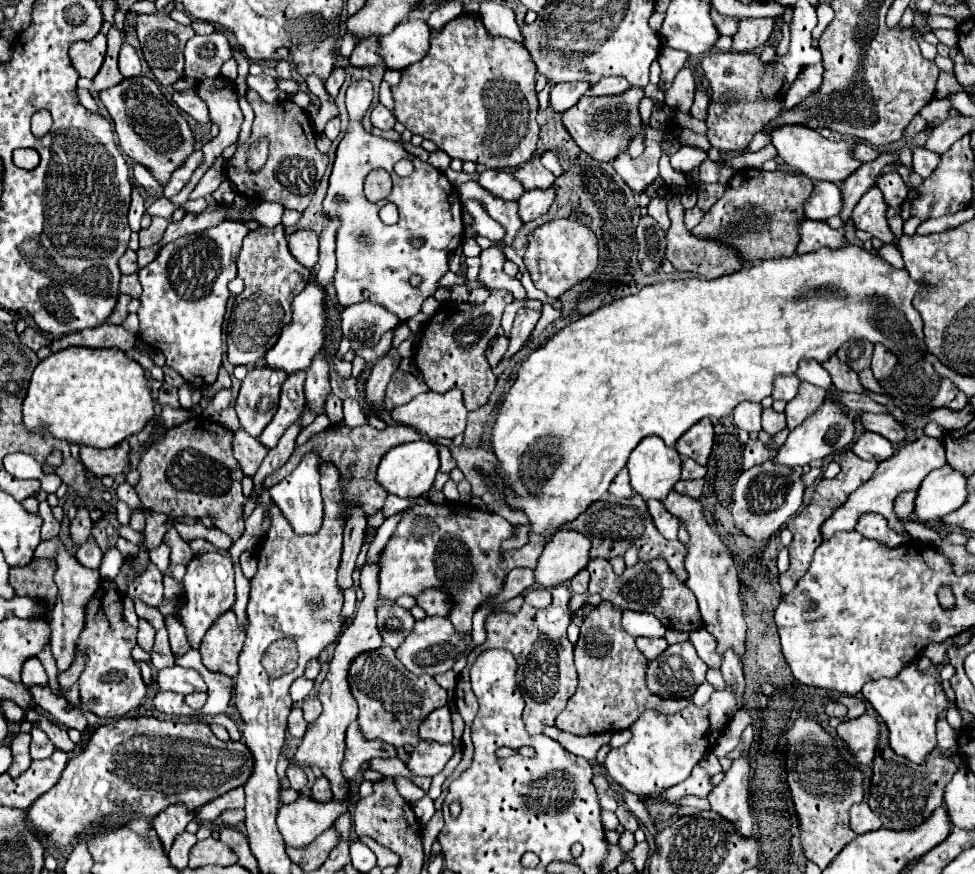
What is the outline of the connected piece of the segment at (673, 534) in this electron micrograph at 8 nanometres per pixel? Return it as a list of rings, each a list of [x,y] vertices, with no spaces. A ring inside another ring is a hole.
[[[648,499],[648,509],[650,509],[650,515],[652,515],[658,531],[666,539],[678,539],[678,529],[682,527],[682,521],[678,517],[674,517],[672,513],[668,513],[664,509],[664,505],[656,499]]]

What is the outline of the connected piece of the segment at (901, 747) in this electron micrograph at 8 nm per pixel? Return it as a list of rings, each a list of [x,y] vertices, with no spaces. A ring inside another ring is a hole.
[[[906,663],[904,669],[892,679],[870,681],[862,687],[862,695],[872,703],[876,713],[888,727],[890,747],[914,763],[924,763],[924,757],[936,747],[936,721],[942,711],[958,709],[958,705],[946,697],[942,685],[930,675],[918,669],[918,663]]]

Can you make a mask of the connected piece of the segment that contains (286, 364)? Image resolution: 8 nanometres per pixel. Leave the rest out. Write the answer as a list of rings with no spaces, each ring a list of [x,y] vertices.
[[[310,281],[308,287],[294,297],[292,301],[292,321],[282,329],[280,339],[276,341],[276,345],[264,355],[264,365],[270,369],[280,369],[288,375],[296,373],[296,371],[306,371],[310,367],[312,357],[320,351],[322,343],[324,343],[324,289],[316,285],[316,281]]]

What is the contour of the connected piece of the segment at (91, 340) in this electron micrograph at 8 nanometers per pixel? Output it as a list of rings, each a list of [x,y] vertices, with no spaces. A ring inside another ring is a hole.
[[[100,325],[92,331],[78,331],[66,337],[60,337],[56,341],[52,341],[50,349],[52,351],[62,351],[66,347],[72,345],[80,345],[80,347],[92,347],[92,349],[100,349],[100,347],[116,347],[120,351],[128,351],[134,349],[136,337],[132,333],[128,333],[122,325]]]

